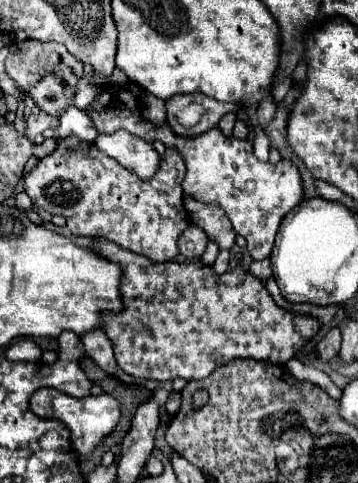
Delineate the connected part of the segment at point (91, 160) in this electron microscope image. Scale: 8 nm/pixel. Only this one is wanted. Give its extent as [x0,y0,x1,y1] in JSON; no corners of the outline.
[24,136,190,262]

